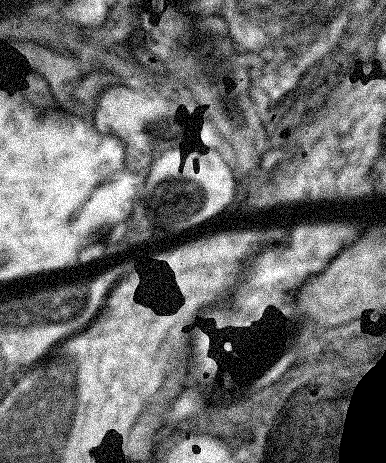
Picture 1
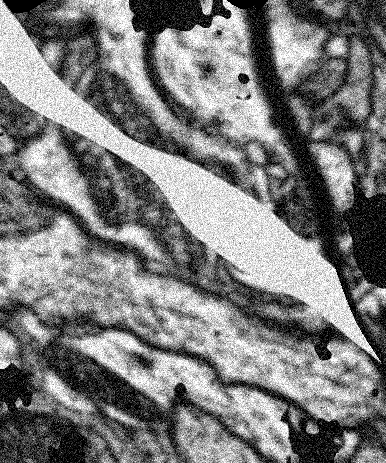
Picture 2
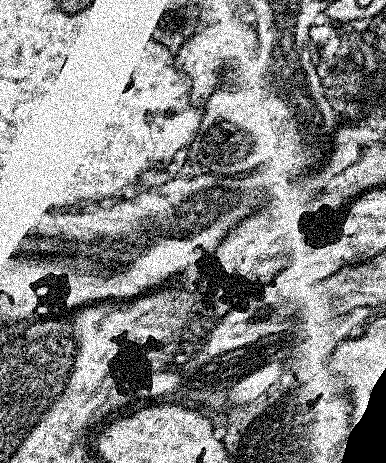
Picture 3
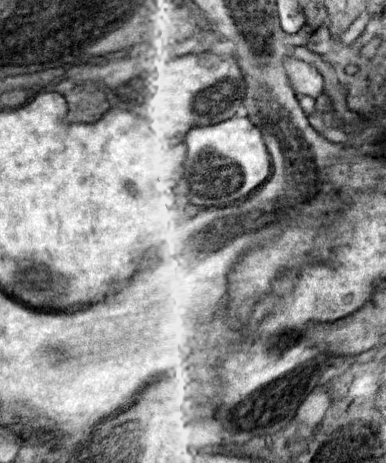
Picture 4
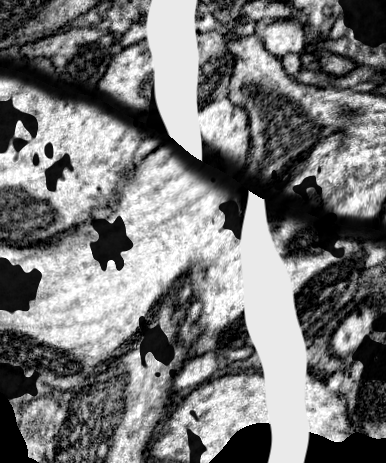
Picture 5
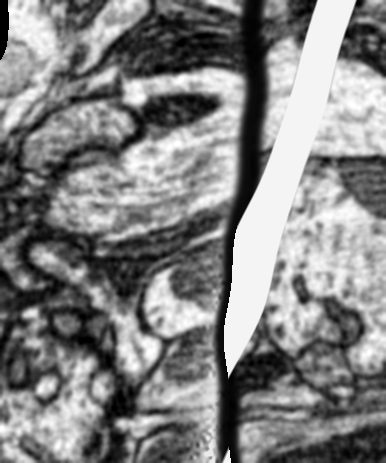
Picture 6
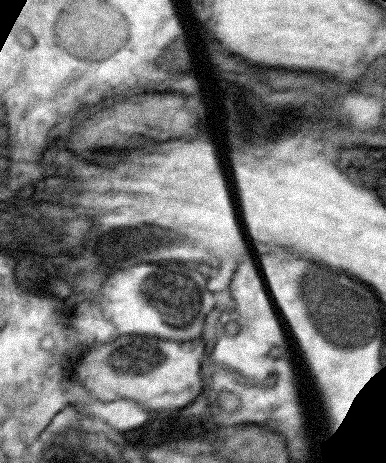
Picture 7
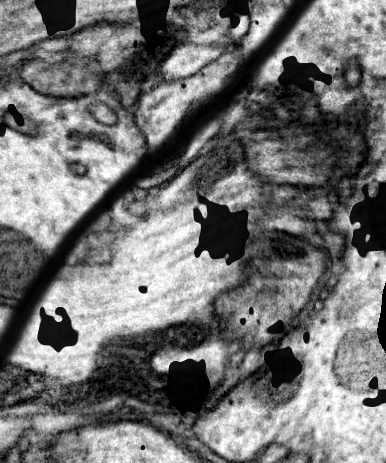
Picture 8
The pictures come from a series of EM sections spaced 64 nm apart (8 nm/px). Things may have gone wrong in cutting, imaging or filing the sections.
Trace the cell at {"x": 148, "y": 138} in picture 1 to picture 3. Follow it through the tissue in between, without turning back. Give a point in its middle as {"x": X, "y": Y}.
{"x": 222, "y": 57}

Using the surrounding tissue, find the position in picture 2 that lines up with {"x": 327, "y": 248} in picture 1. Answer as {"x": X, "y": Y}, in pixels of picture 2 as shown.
{"x": 245, "y": 430}

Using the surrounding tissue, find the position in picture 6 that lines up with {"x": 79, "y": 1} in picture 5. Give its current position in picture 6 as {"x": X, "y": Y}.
{"x": 266, "y": 425}

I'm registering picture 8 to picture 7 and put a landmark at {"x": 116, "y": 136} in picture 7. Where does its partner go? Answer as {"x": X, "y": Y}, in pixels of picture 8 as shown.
{"x": 296, "y": 270}

